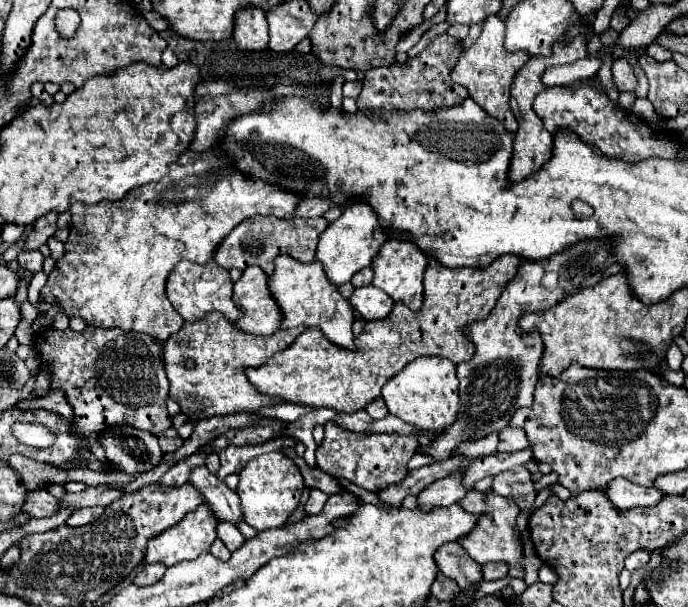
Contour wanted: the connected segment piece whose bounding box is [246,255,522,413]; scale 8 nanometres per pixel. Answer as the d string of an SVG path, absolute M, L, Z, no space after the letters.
M430 255L424 273L424 305L420 311L410 311L402 307L402 303L396 303L386 319L368 321L364 325L364 333L356 337L354 351L334 345L318 327L310 327L298 335L290 347L274 353L266 365L246 369L246 375L260 393L282 397L290 403L332 407L344 413L364 409L364 405L380 395L388 379L418 357L438 355L452 363L470 359L474 351L472 341L464 335L464 327L490 315L506 283L514 279L520 263L522 257L518 255L500 255L488 267L450 269Z

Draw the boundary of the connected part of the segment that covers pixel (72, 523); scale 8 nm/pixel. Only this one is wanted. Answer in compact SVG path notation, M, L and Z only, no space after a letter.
M82 507L82 509L76 509L68 519L66 519L66 525L68 527L82 527L82 525L88 525L92 521L96 521L100 515L102 515L102 507Z

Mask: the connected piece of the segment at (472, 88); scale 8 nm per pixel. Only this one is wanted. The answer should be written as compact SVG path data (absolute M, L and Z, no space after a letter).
M490 15L484 21L482 35L474 41L474 45L470 49L462 51L458 63L450 71L450 77L456 85L462 85L468 89L470 99L474 99L474 103L478 103L488 115L496 117L506 127L506 131L514 133L518 129L518 123L516 123L516 117L512 117L512 111L508 107L510 85L512 85L512 77L522 67L522 63L526 63L526 59L530 59L530 55L526 55L526 51L514 51L514 53L506 51L504 23L496 15Z

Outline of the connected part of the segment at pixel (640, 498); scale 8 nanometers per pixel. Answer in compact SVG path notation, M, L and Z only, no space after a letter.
M624 477L614 479L614 483L610 483L610 487L606 487L604 493L606 497L610 497L610 501L614 501L614 507L622 511L632 509L632 507L654 507L664 497L664 491L656 487L636 485Z

